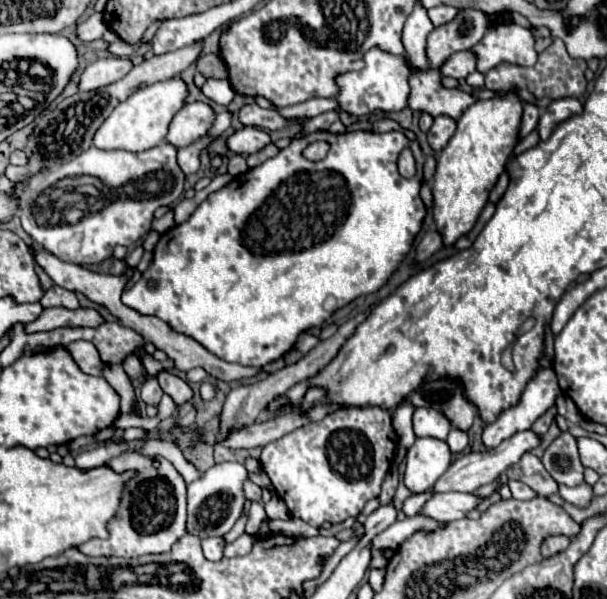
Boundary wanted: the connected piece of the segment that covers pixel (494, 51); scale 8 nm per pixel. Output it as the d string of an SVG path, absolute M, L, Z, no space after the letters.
M514 22L492 24L484 34L484 38L470 50L476 56L476 68L482 74L486 74L498 62L534 66L538 56L534 50L532 32Z

